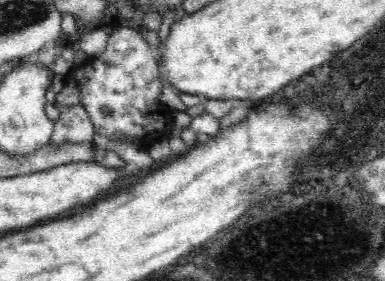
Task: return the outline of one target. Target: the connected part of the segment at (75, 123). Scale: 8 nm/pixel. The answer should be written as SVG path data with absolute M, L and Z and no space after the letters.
M77 104L61 110L59 119L54 121L54 131L49 142L61 145L65 142L87 143L92 141L94 125L85 107Z

